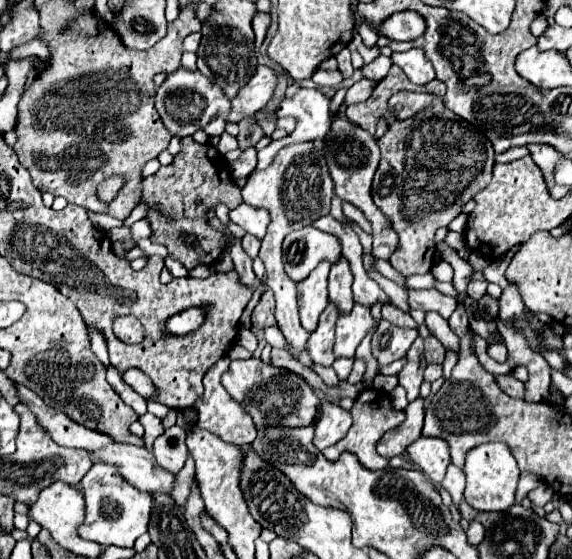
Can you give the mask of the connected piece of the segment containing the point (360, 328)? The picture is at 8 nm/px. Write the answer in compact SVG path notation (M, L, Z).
M353 305L349 313L343 313L337 319L337 335L335 335L335 357L353 357L361 339L371 331L375 319L371 309L365 305Z

